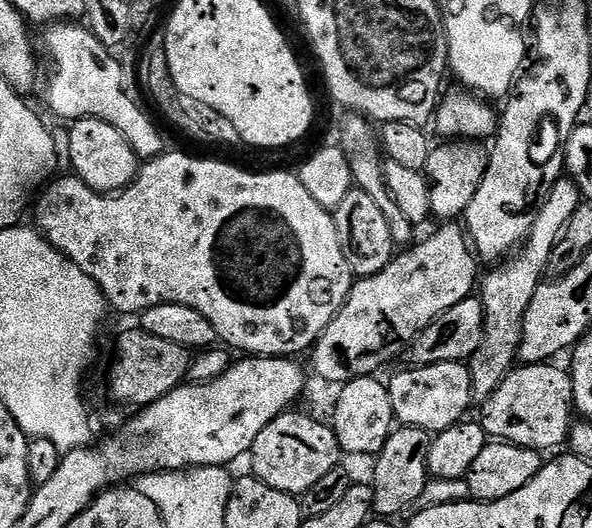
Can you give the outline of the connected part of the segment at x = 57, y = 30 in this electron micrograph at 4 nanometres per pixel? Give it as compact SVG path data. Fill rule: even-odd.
M54 23L49 26L46 33L46 53L54 60L54 74L50 77L50 86L46 89L46 101L50 109L58 117L63 117L63 122L73 123L82 117L95 117L104 119L104 123L112 123L124 139L136 151L139 159L160 157L164 152L162 146L162 133L154 126L154 121L134 102L132 94L126 90L126 73L122 70L120 62L114 58L115 54L85 24L82 23Z

